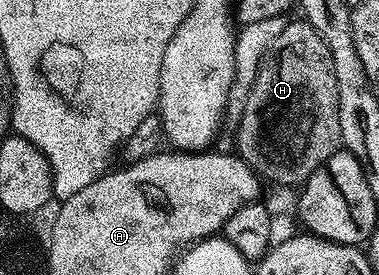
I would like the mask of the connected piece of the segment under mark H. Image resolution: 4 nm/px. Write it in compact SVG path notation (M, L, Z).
M305 18L291 19L280 30L280 38L272 42L266 51L258 77L248 94L248 106L244 106L244 118L236 137L236 152L243 162L258 173L259 177L276 180L280 184L301 185L334 152L343 147L336 90L336 66L332 66L332 50Z

